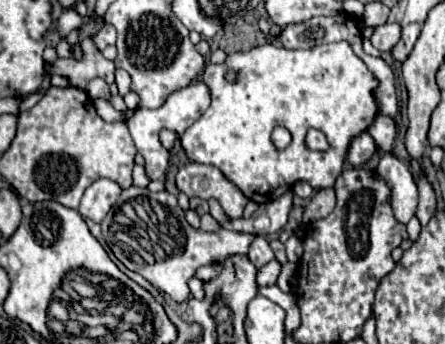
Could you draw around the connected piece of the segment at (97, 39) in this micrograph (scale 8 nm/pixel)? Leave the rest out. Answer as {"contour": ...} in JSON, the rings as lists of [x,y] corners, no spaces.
{"contour":[[[102,24],[94,36],[94,44],[104,50],[108,44],[114,44],[116,42],[116,34],[114,34],[114,28],[110,24]]]}

